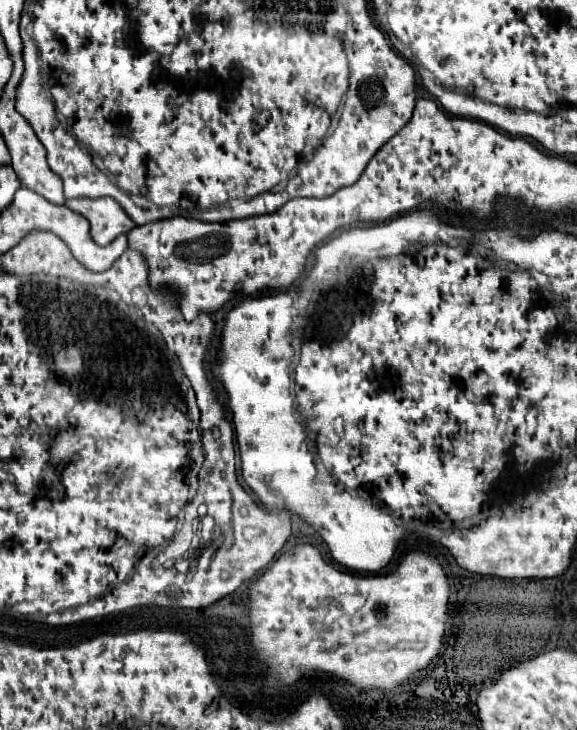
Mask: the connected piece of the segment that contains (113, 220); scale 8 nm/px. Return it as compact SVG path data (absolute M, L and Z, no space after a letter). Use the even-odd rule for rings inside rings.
M74 197L66 199L66 207L78 211L90 221L90 235L98 245L108 245L118 235L124 235L134 229L134 221L126 217L124 209L112 197Z

